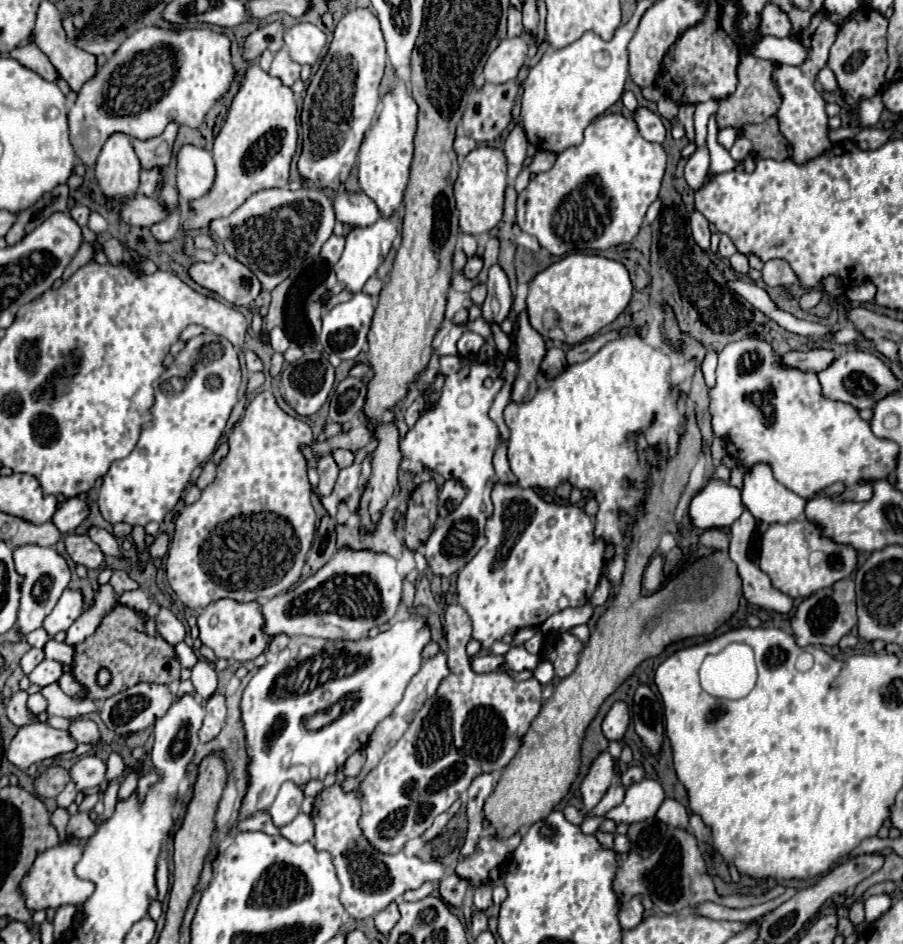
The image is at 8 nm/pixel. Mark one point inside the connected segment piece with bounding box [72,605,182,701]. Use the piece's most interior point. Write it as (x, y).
(131, 656)

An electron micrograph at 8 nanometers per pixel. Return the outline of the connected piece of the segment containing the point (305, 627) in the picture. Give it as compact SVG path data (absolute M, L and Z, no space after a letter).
M342 549L318 569L312 577L304 579L298 587L280 593L268 599L260 611L264 613L264 635L306 635L306 637L324 637L324 639L348 639L358 641L362 639L372 627L380 627L394 619L394 613L402 601L402 577L396 569L396 559L390 555L376 555L372 551L350 551Z

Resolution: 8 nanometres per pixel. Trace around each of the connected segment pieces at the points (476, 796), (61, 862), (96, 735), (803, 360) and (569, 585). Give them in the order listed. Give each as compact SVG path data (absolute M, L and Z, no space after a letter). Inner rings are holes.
M482 773L476 777L468 789L468 835L466 843L460 851L460 857L470 857L476 851L478 839L482 835L482 807L488 795L492 793L494 787L494 775L492 773Z
M76 839L58 843L54 849L46 849L44 853L40 853L36 857L30 873L22 879L22 885L20 885L20 889L26 895L26 905L30 911L48 909L48 907L56 909L56 907L68 905L68 903L80 907L94 893L94 885L90 881L82 881L74 873L74 867L80 857L82 857L82 845Z
M80 717L74 721L74 725L68 729L72 739L78 741L78 743L90 743L90 745L96 745L100 741L100 731L98 731L98 725L88 719L88 717Z
M810 349L810 351L790 351L782 355L784 365L788 367L796 367L802 371L820 371L820 369L828 369L828 365L832 365L832 361L836 361L838 353L834 351L826 351L826 349Z
M496 481L494 489L492 489L492 505L494 505L494 511L492 511L492 517L488 517L488 525L486 525L486 545L476 553L476 557L458 573L458 579L456 579L456 603L460 607L466 609L470 621L472 621L472 637L476 641L480 641L482 649L490 649L494 641L500 641L504 635L514 635L518 629L524 629L524 627L538 627L542 625L550 615L562 611L562 609L568 609L568 607L582 607L590 601L598 581L600 581L600 573L602 573L602 567L604 567L604 551L606 551L606 545L594 537L594 519L588 517L584 513L584 509L576 507L576 505L556 505L556 503L546 503L540 495L536 495L534 489L524 489L520 487L518 483L514 485L504 485L500 481Z

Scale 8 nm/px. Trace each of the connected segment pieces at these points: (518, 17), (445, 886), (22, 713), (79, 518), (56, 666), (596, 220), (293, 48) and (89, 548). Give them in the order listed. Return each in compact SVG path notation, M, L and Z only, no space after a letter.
M510 5L510 9L508 9L508 37L516 37L520 33L524 33L522 13L520 13L520 9Z
M454 871L440 881L440 897L442 897L442 901L448 903L450 907L456 907L456 909L462 907L464 895L466 895L468 889L470 889L470 881L458 877Z
M18 691L16 695L12 695L12 699L6 707L6 715L16 727L24 727L24 725L36 721L36 715L32 715L30 709L26 707L26 699L28 699L28 693Z
M72 497L66 503L60 505L60 509L54 513L52 523L62 531L62 533L72 533L86 517L88 517L90 509L88 503L84 499Z
M44 659L44 661L28 675L28 679L30 679L30 683L36 683L36 685L44 687L44 685L50 685L50 683L58 681L60 675L62 675L62 665L60 665L58 661L54 661L54 659Z
M614 113L600 115L586 127L584 141L580 145L564 149L558 155L554 167L548 173L538 173L534 179L530 179L528 187L518 195L516 205L518 227L524 233L536 237L540 247L544 247L556 257L630 243L640 231L648 207L656 201L660 193L664 169L666 169L666 153L662 145L642 139L632 119Z
M298 23L284 35L286 49L290 57L300 65L316 65L320 63L322 49L326 45L326 35L312 23Z
M68 535L64 543L72 561L88 569L100 569L104 565L104 553L88 535Z

